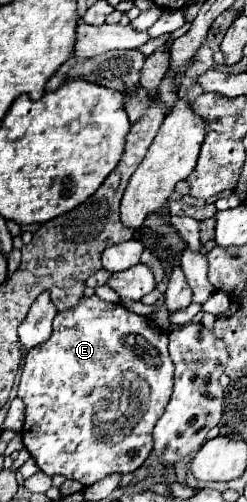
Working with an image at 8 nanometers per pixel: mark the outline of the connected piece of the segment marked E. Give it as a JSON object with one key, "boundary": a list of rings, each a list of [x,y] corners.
{"boundary":[[[97,296],[81,298],[73,308],[57,312],[51,338],[25,358],[19,382],[19,398],[27,406],[23,444],[45,474],[61,474],[83,486],[115,472],[129,474],[147,460],[153,448],[153,426],[163,416],[171,390],[173,362],[167,354],[167,334],[151,318],[139,316],[119,302],[103,302]]]}

